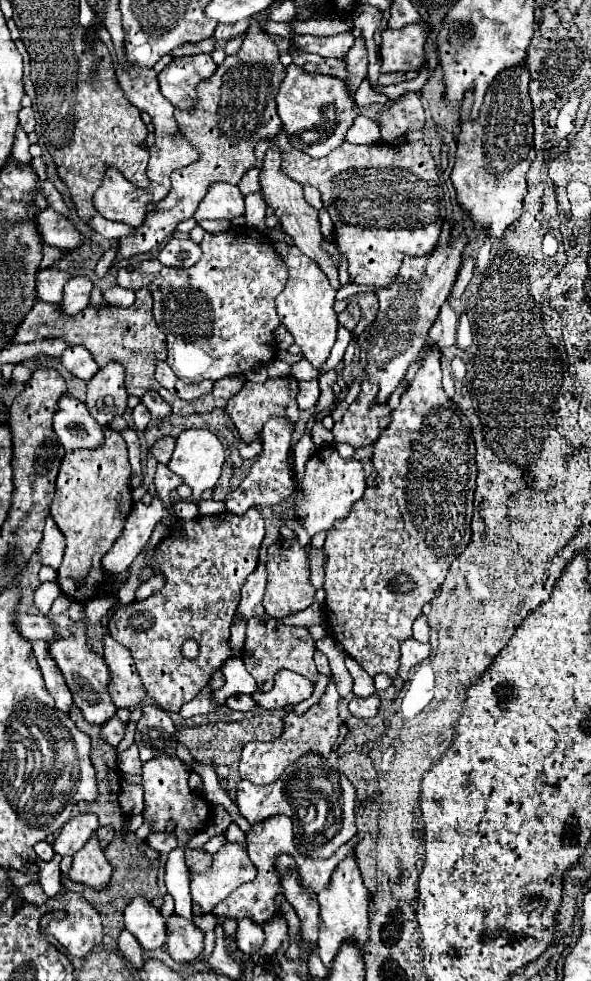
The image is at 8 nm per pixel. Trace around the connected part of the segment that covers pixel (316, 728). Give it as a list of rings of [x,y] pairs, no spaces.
[[[333,679],[329,681],[325,693],[321,695],[319,703],[315,703],[305,715],[287,713],[285,715],[285,731],[275,743],[247,743],[243,747],[243,755],[239,761],[239,773],[243,779],[255,783],[255,785],[267,785],[279,779],[283,769],[291,763],[295,763],[303,753],[315,751],[323,757],[329,757],[329,751],[335,745],[335,739],[339,737],[339,721],[337,721],[337,701],[339,693],[335,689]]]

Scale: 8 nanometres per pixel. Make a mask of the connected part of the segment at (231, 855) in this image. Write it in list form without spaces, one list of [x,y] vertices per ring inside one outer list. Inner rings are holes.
[[[225,843],[215,855],[207,873],[191,875],[191,897],[203,913],[231,895],[239,885],[253,881],[257,869],[251,865],[247,849],[239,843]]]

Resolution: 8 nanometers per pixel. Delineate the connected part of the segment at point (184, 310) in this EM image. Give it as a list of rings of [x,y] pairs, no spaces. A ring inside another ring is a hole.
[[[231,227],[225,233],[205,233],[203,257],[189,269],[171,269],[157,259],[139,261],[129,267],[121,267],[117,273],[117,285],[125,289],[151,289],[153,295],[153,319],[167,337],[167,363],[173,373],[185,383],[201,383],[205,379],[219,381],[227,375],[243,375],[251,369],[263,367],[277,355],[275,329],[281,325],[275,311],[275,297],[285,289],[289,279],[285,261],[275,253],[269,237],[253,227]]]

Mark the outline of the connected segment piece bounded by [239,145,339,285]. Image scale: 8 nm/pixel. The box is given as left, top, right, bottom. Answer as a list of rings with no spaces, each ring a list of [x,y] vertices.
[[[271,145],[271,149],[267,151],[267,155],[265,155],[265,159],[263,159],[261,187],[259,187],[259,167],[253,167],[253,169],[249,169],[249,171],[243,175],[243,179],[241,179],[241,183],[239,183],[239,189],[241,189],[245,195],[263,189],[263,191],[265,191],[265,201],[267,201],[267,205],[275,209],[275,215],[281,219],[281,227],[283,227],[283,229],[287,231],[287,235],[293,239],[293,245],[299,247],[309,259],[313,259],[313,261],[319,265],[319,269],[327,275],[329,283],[335,285],[333,279],[339,279],[339,273],[337,273],[337,265],[333,263],[333,257],[331,257],[325,249],[321,249],[325,237],[323,237],[321,225],[319,225],[319,211],[313,209],[313,207],[303,199],[303,187],[301,187],[297,181],[289,179],[289,177],[281,171],[281,149],[279,149],[277,145]]]

